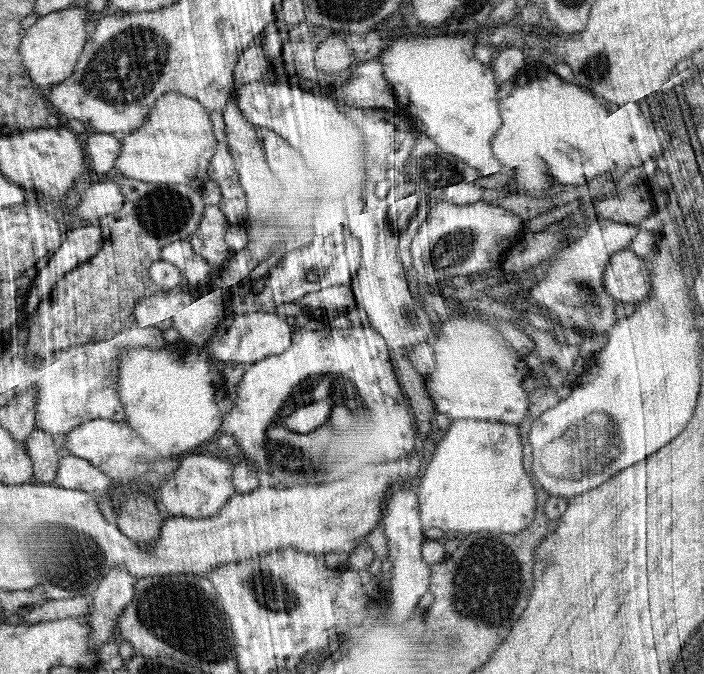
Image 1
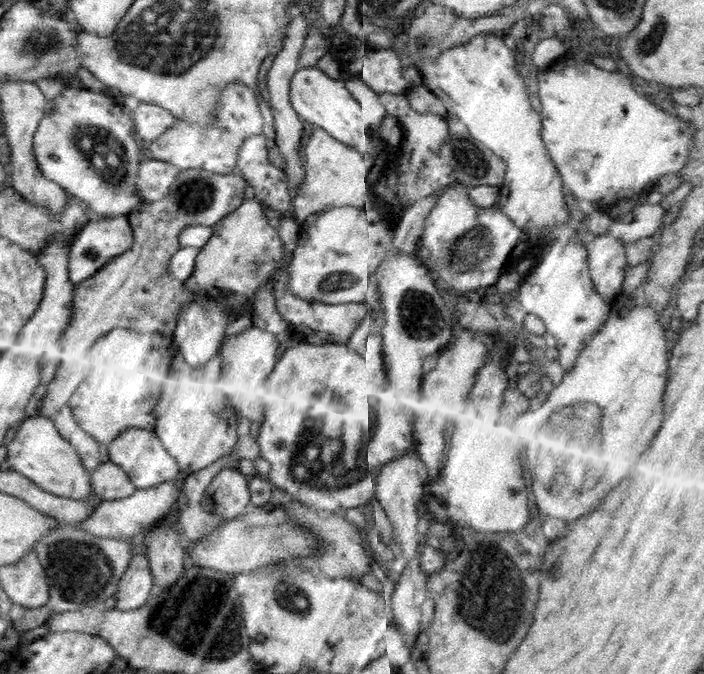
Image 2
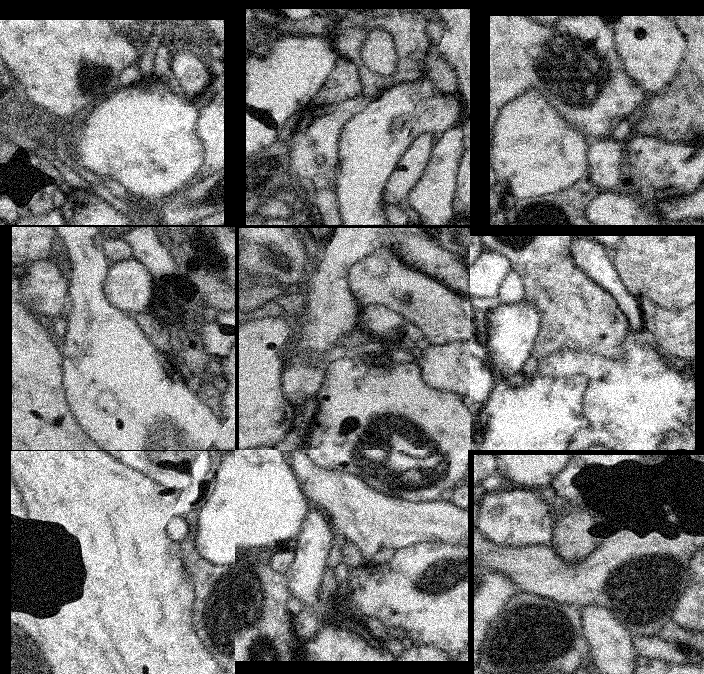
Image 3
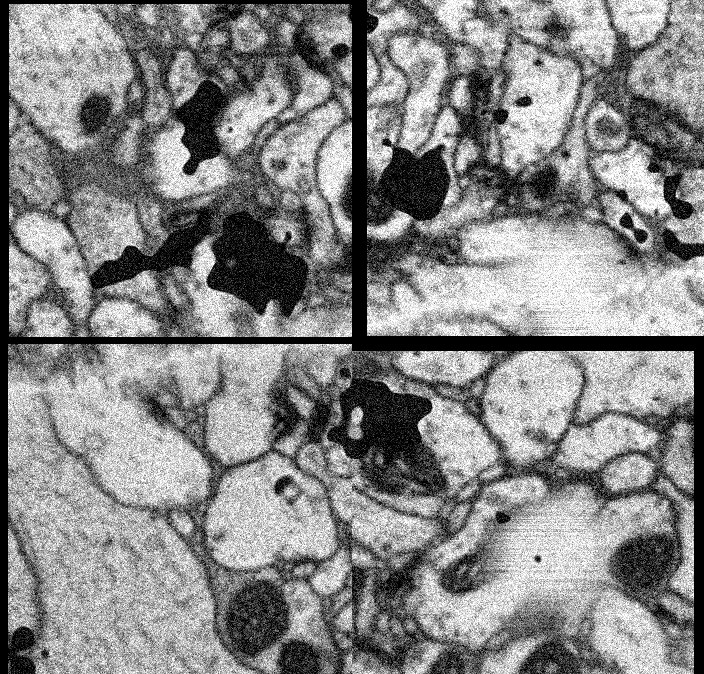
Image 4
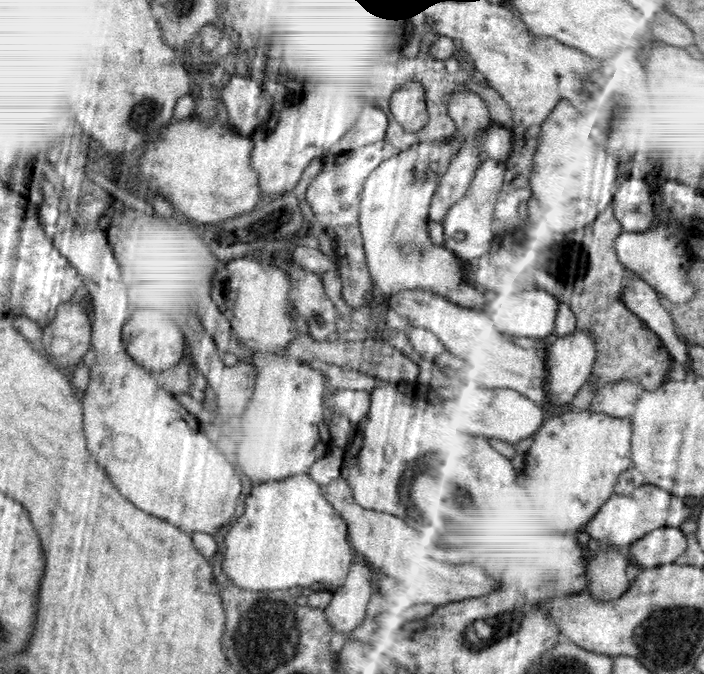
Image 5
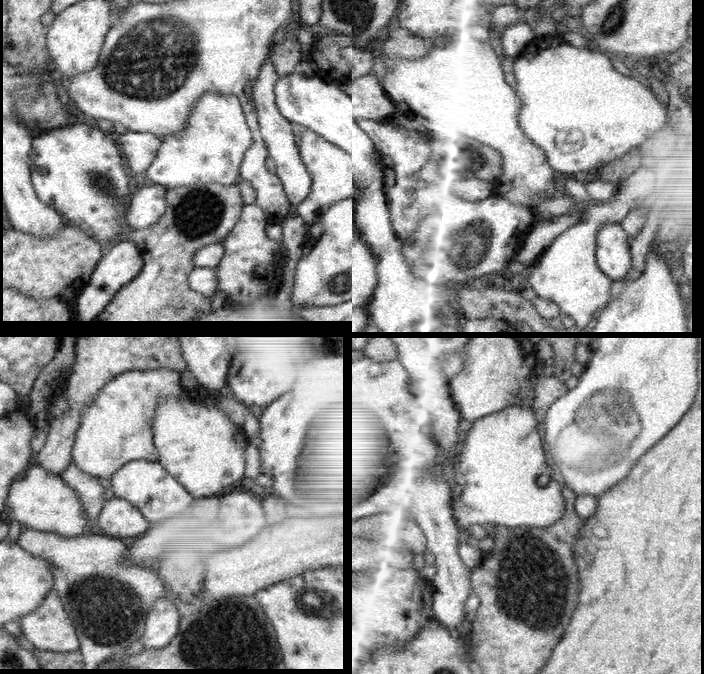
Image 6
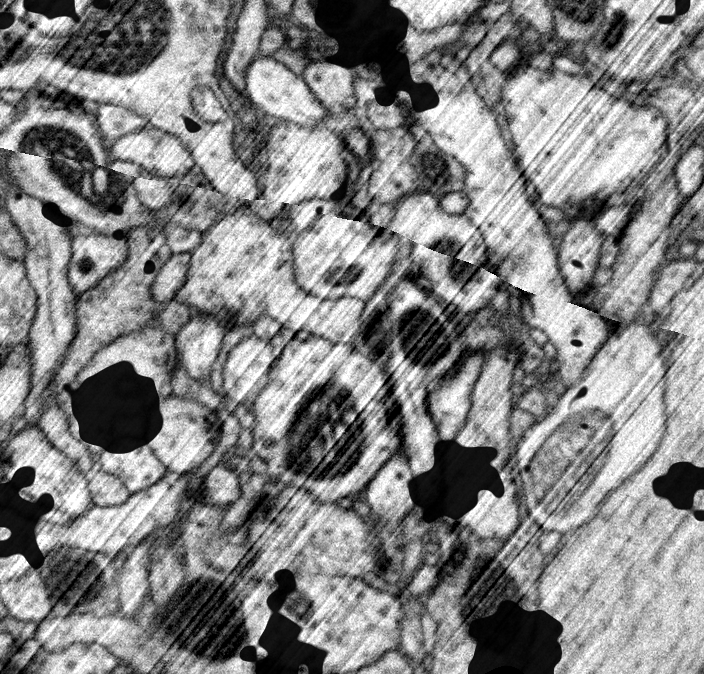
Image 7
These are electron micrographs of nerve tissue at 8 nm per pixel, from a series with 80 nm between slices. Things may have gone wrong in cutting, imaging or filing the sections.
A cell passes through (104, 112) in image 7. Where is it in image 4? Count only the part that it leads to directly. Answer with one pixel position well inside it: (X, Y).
(605, 130)

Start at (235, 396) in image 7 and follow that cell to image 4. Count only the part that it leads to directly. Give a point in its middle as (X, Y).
(457, 362)

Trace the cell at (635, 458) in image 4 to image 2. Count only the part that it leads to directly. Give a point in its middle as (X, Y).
(108, 481)

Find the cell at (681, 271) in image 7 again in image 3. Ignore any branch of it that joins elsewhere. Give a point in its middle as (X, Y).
(42, 290)

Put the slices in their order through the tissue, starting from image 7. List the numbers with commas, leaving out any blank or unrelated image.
7, 2, 6, 1, 3, 5, 4

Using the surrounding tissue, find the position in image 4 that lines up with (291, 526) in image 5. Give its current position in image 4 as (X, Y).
(267, 503)

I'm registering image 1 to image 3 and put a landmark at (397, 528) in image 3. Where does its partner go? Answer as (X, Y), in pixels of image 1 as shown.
(314, 525)

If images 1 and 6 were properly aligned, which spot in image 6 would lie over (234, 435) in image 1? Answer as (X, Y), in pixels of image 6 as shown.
(260, 477)

